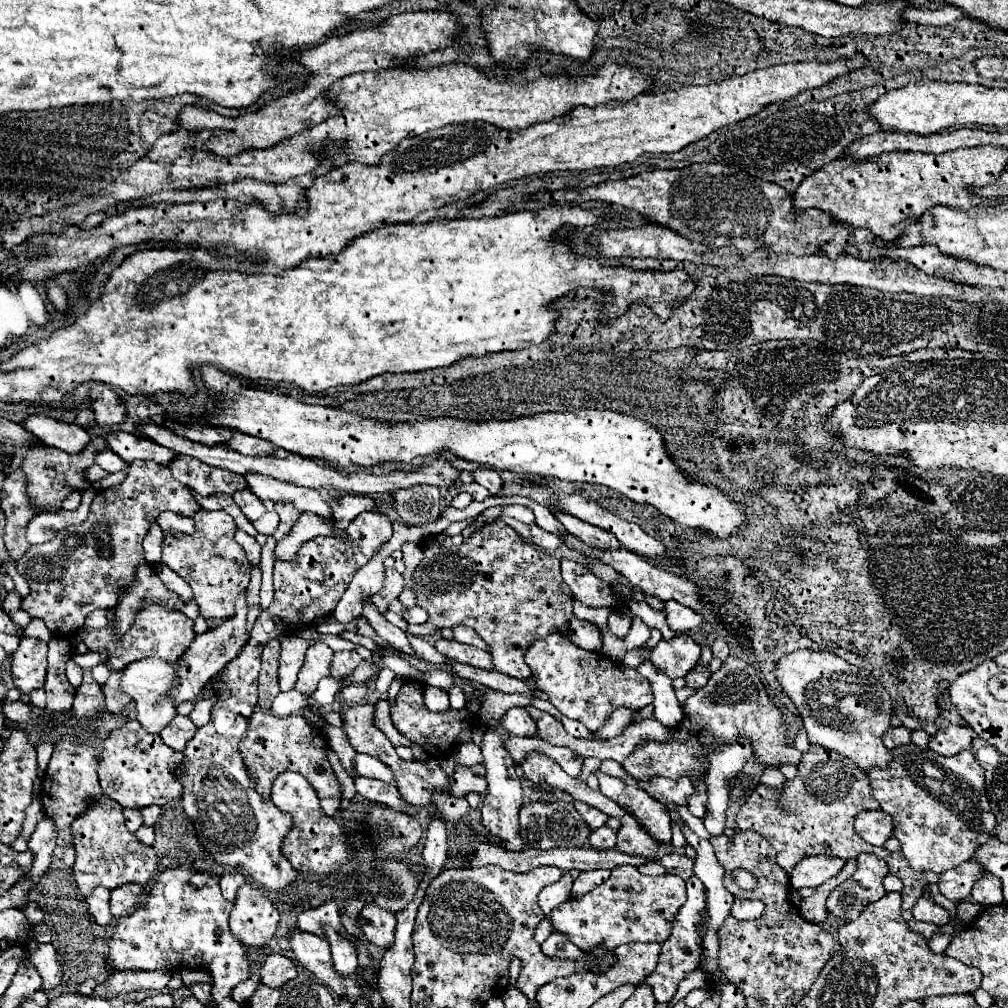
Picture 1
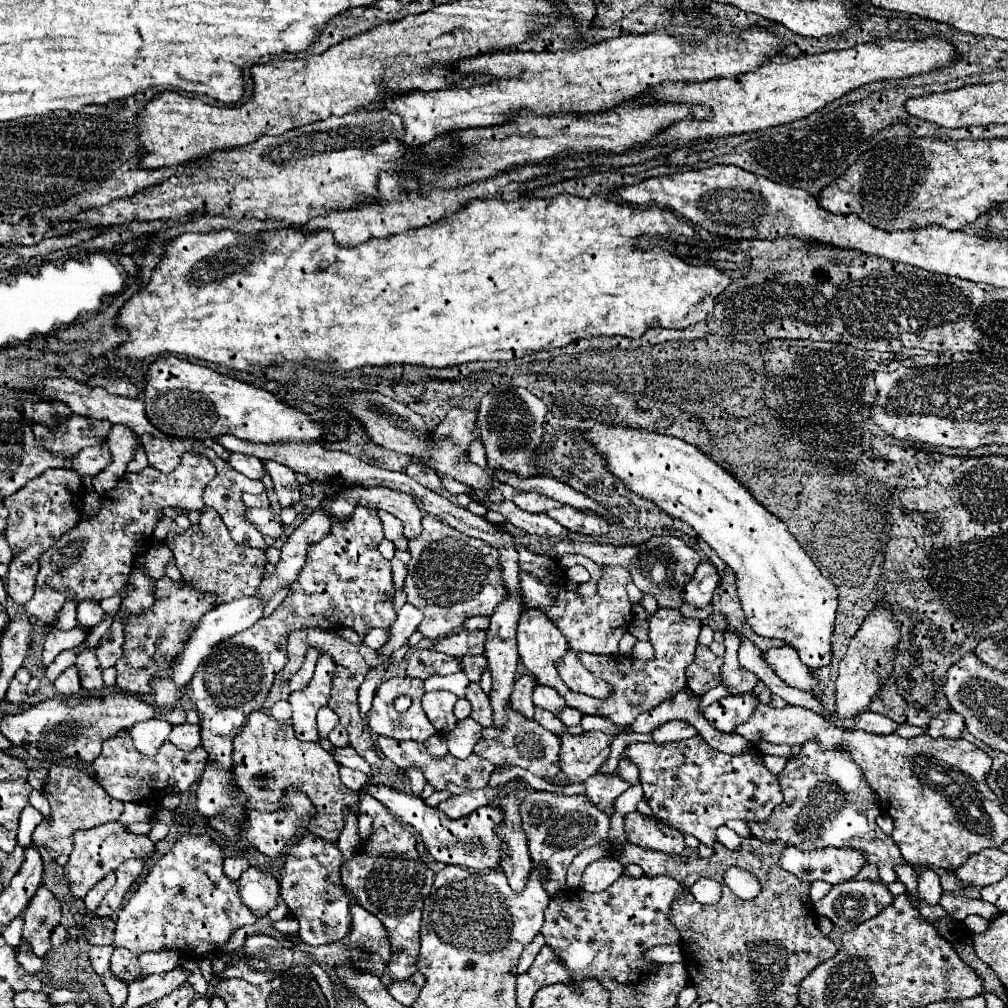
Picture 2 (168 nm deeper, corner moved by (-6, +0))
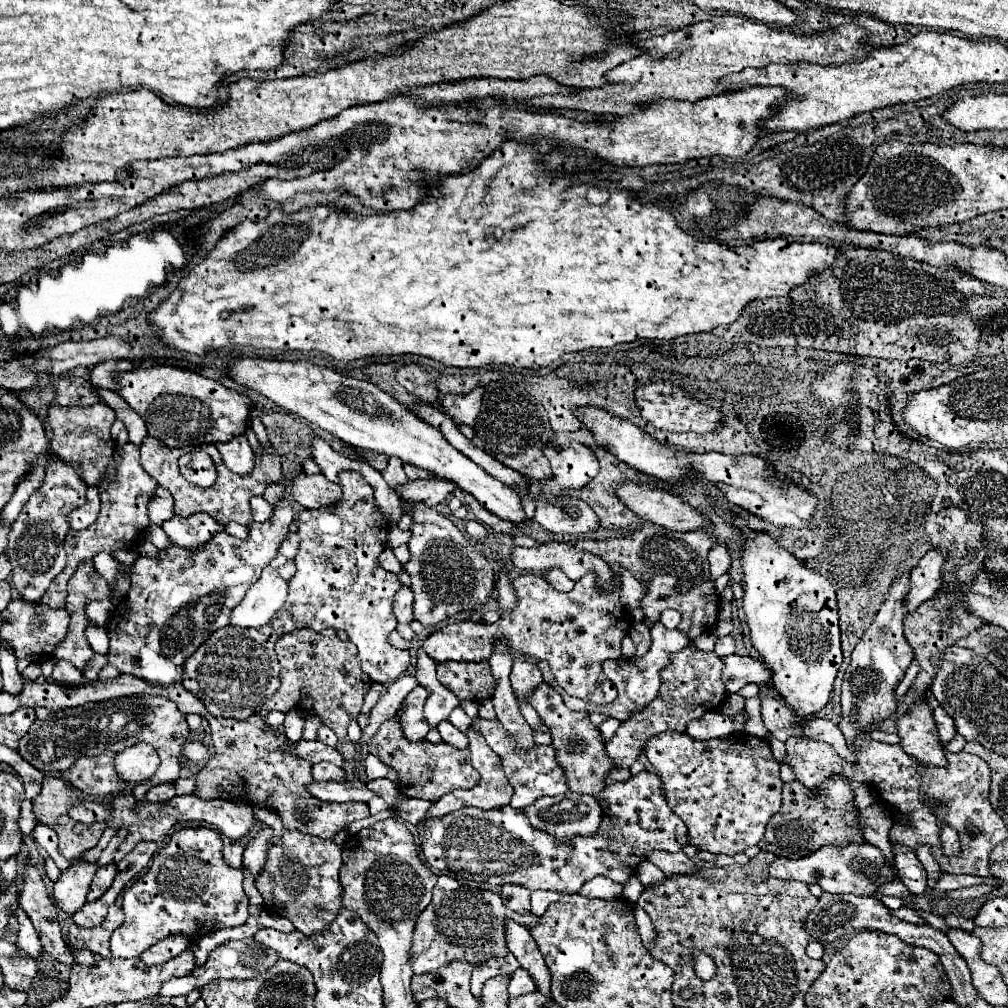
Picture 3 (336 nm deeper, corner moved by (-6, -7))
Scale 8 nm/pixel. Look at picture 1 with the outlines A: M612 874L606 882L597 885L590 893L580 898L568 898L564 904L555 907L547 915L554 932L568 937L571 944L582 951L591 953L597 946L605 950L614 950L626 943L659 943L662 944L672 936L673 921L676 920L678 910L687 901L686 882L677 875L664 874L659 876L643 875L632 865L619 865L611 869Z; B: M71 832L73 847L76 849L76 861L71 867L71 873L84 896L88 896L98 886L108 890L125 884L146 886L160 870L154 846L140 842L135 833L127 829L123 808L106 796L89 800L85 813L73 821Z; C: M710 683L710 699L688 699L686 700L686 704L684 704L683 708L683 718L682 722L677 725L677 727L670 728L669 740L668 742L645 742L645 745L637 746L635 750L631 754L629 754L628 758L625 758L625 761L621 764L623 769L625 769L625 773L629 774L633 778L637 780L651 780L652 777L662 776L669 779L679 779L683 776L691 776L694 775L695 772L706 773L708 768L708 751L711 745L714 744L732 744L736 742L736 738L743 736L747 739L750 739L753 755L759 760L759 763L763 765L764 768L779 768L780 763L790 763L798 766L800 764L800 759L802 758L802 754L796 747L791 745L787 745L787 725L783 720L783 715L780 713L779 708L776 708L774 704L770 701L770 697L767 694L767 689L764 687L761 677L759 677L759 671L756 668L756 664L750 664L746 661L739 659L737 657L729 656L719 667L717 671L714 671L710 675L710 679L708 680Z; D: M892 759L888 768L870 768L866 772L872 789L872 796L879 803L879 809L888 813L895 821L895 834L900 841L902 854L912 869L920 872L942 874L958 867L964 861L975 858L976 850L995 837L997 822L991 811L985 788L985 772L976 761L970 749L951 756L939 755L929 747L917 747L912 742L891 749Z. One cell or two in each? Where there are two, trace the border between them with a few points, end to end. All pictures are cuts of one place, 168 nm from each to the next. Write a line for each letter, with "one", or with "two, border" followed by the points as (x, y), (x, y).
A: one
B: one
C: one
D: one

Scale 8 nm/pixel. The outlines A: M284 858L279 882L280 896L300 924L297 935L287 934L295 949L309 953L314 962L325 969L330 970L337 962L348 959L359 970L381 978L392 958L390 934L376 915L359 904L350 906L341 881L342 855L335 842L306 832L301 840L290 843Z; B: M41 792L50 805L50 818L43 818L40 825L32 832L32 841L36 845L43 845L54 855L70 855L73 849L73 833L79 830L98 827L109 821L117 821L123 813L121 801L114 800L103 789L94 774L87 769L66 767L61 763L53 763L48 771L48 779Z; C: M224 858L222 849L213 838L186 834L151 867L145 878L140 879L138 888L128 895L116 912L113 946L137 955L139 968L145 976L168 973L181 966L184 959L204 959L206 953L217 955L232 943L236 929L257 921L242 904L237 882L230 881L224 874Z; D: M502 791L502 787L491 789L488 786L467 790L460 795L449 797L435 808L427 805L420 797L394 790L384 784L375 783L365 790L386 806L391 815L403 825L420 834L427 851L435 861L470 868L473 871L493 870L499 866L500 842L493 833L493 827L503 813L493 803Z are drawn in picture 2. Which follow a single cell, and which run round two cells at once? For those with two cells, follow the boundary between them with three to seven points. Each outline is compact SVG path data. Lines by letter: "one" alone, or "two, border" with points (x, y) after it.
A: two, border (351, 906), (350, 931), (346, 939), (338, 943), (311, 946), (297, 934)
B: one
C: two, border (138, 956), (151, 951), (174, 951), (183, 959)
D: two, border (492, 804), (482, 805), (457, 819), (450, 819), (436, 808)

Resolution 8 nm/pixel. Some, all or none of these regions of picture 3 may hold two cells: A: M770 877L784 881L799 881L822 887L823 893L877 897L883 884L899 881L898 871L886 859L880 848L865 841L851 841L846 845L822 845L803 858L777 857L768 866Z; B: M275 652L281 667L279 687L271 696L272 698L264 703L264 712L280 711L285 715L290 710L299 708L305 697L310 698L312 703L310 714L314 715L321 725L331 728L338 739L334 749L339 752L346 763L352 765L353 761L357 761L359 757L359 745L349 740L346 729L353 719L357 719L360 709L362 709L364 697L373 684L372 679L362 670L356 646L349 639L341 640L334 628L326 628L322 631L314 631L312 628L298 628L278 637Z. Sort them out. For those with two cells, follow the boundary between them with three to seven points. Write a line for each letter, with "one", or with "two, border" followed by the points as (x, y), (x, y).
A: one
B: one

